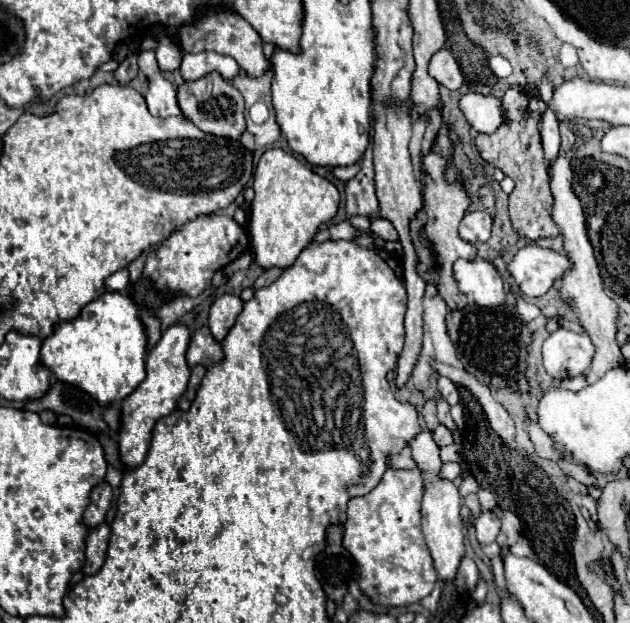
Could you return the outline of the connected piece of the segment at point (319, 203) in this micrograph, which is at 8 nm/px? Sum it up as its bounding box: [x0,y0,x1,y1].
[250,148,340,268]

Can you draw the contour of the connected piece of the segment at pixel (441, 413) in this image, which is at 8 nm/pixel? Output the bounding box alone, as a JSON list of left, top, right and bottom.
[436,398,456,430]

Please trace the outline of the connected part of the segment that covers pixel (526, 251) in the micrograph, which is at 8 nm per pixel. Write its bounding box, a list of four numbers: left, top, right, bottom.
[508,244,570,296]

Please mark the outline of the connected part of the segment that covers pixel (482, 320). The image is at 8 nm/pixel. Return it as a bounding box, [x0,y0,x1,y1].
[446,304,532,392]

